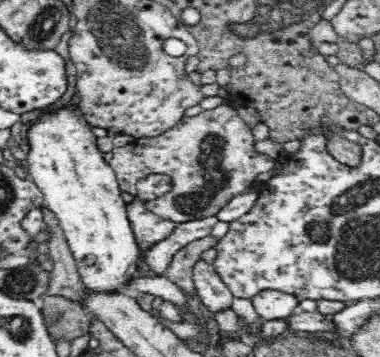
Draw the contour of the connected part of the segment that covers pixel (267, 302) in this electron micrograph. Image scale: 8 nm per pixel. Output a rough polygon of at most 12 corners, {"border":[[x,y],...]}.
{"border":[[264,289],[251,301],[256,314],[272,322],[292,315],[300,299]]}

